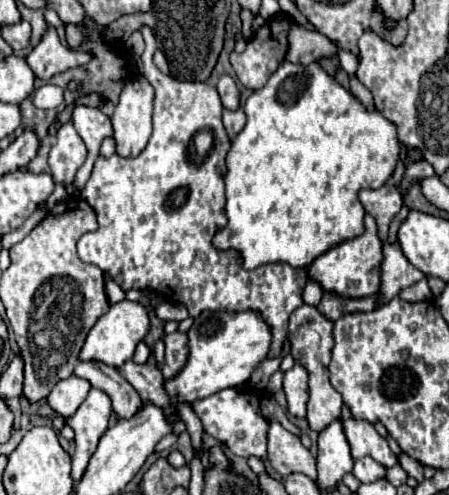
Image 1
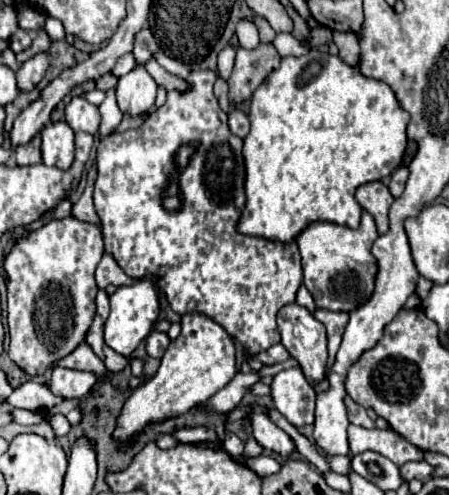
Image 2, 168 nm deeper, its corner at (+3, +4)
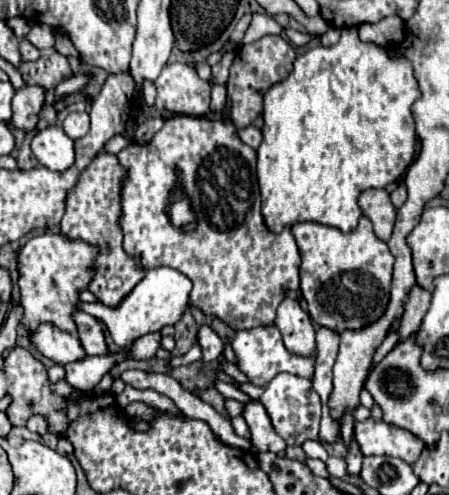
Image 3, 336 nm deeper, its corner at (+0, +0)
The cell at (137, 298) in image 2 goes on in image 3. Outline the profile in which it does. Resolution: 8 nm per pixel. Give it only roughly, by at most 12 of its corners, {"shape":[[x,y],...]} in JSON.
{"shape":[[156,267],[116,307],[78,303],[126,349],[184,315],[192,281]]}

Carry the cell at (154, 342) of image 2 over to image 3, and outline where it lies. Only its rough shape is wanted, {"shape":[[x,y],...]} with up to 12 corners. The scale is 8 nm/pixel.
{"shape":[[146,333],[128,347],[128,359],[152,359],[160,333]]}

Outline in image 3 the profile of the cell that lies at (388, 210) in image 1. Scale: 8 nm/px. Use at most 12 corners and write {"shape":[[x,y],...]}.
{"shape":[[366,189],[358,197],[376,237],[388,241],[396,209],[388,191]]}

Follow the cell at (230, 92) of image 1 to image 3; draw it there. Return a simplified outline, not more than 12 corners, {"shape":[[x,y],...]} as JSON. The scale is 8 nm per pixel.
{"shape":[[212,87],[212,111],[222,113],[226,107],[226,87]]}

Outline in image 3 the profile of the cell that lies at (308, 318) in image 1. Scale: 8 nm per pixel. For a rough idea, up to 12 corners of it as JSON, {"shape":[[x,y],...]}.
{"shape":[[282,299],[274,325],[288,351],[314,355],[314,323],[296,299]]}

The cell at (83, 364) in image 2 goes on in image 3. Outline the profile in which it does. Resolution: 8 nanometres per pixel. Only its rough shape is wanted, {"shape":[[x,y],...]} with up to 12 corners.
{"shape":[[50,323],[28,331],[34,347],[54,363],[82,359],[78,337]]}

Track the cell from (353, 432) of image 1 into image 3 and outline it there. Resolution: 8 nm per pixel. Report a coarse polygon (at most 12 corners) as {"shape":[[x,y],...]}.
{"shape":[[372,417],[354,425],[364,455],[416,463],[424,441]]}

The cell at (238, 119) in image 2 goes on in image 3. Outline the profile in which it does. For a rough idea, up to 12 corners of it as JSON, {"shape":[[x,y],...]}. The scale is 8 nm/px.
{"shape":[[254,125],[240,129],[238,135],[246,145],[258,149],[262,133]]}

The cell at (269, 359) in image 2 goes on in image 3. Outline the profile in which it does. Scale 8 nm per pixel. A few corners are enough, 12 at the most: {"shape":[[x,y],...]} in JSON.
{"shape":[[276,325],[234,335],[236,367],[266,387],[282,371],[312,379],[314,359],[288,351]]}

